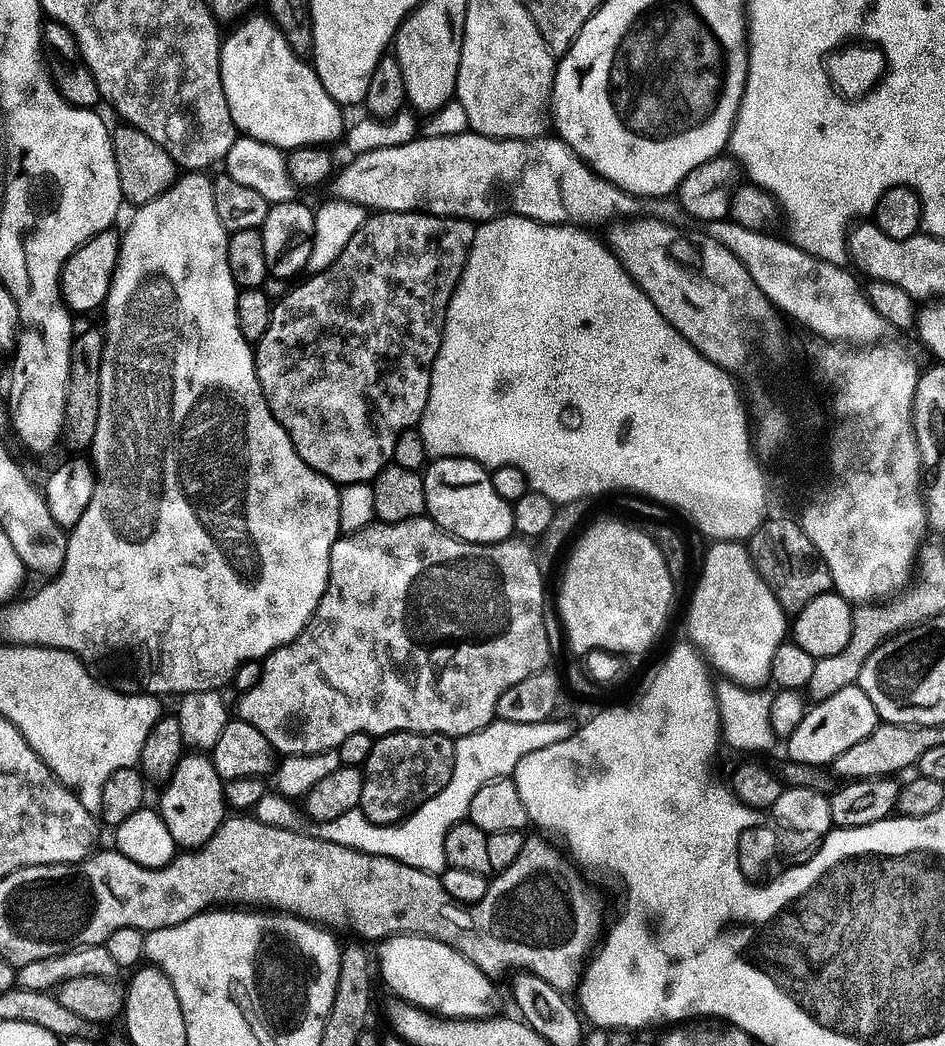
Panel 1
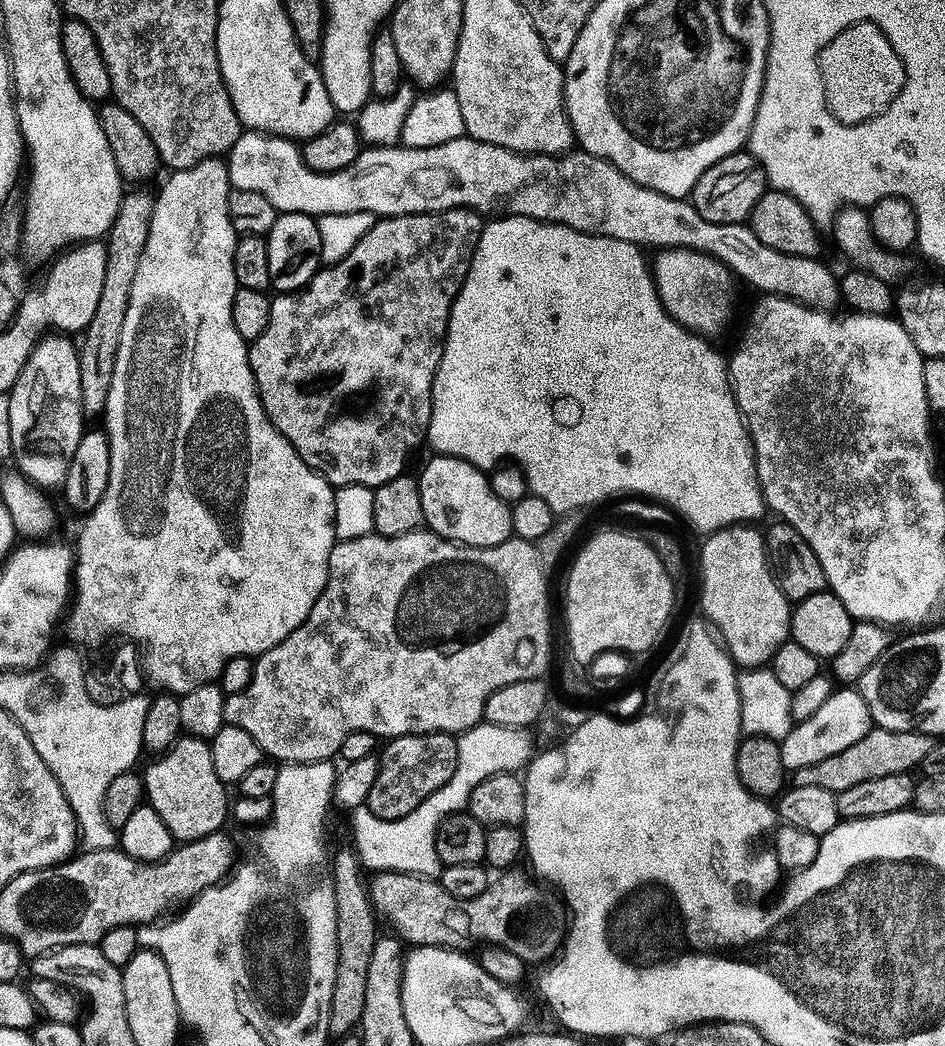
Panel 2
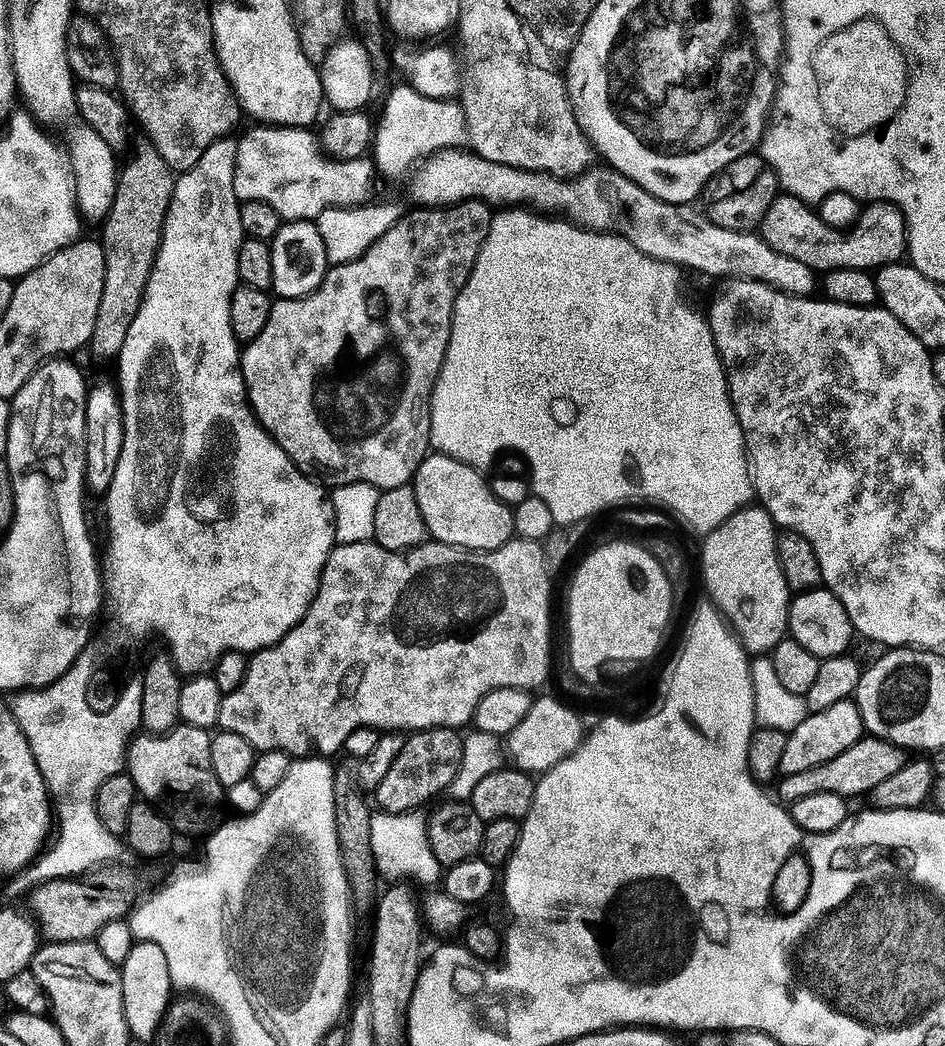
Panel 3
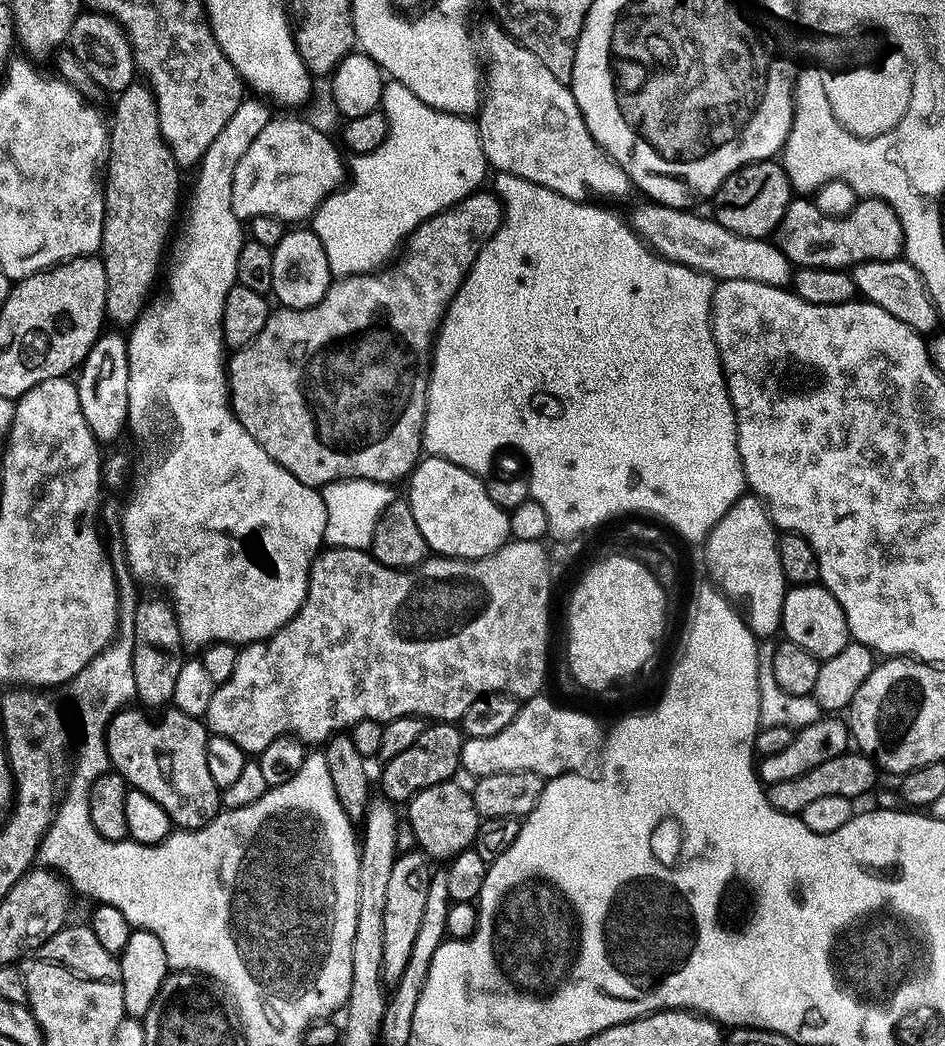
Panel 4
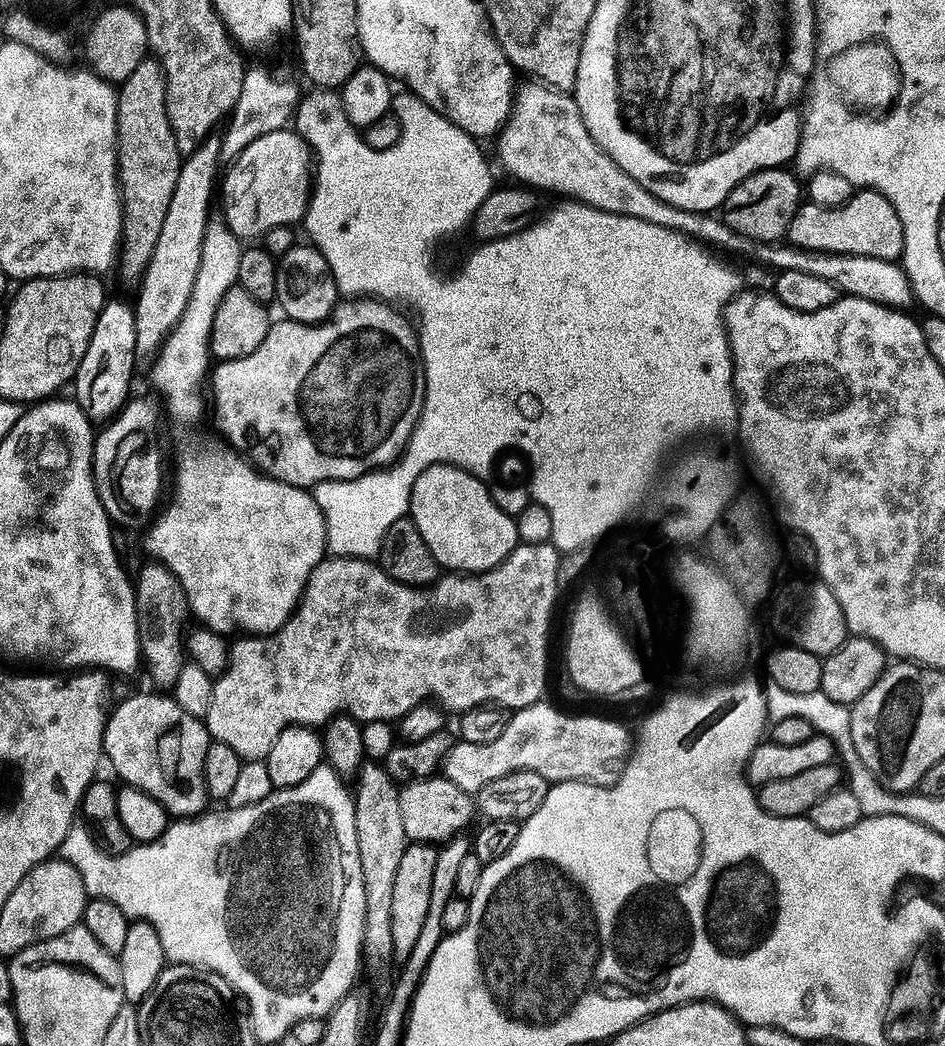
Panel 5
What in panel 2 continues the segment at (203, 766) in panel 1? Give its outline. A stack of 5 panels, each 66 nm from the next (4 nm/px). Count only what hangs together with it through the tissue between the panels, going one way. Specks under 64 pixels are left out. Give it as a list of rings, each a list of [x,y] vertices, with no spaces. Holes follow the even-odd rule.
[[[188,734],[179,739],[168,752],[153,760],[156,761],[149,766],[148,772],[143,773],[146,800],[162,818],[162,822],[166,822],[173,841],[193,844],[196,840],[205,840],[215,832],[224,832],[226,828],[224,823],[230,820],[229,789],[222,782],[222,778],[218,778],[218,770],[214,770],[211,743],[207,739]]]

